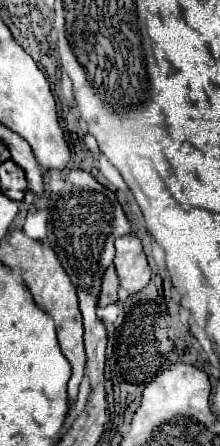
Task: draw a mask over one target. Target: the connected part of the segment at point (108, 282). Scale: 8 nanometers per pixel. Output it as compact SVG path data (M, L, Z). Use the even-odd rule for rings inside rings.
M109 266L109 268L105 270L105 276L103 276L103 286L101 286L101 296L99 296L99 306L115 304L115 302L117 302L117 290L119 290L117 272L115 272L113 266Z

